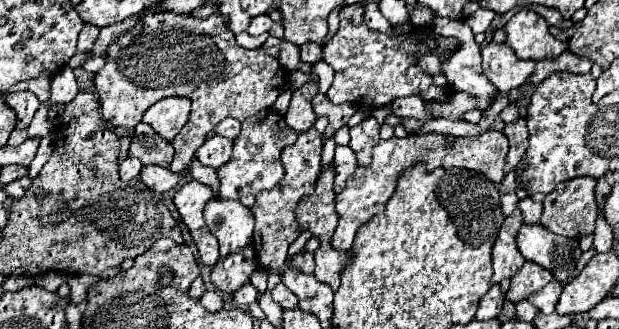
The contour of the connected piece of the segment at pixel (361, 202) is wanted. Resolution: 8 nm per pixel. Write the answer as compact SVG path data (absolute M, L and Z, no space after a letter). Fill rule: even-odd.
M488 130L478 138L456 138L456 136L430 132L430 134L408 134L404 138L394 136L388 140L380 140L374 148L372 164L358 168L356 174L348 180L348 186L336 198L336 212L340 216L340 222L334 232L332 246L352 248L358 226L372 220L376 214L384 212L384 206L396 188L400 174L406 172L416 162L426 162L428 170L452 168L452 166L474 170L484 174L494 184L500 184L504 178L506 154L508 154L508 138L496 130ZM446 138L448 138L448 144L446 144Z

